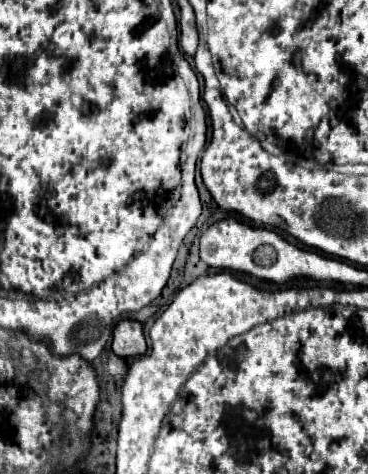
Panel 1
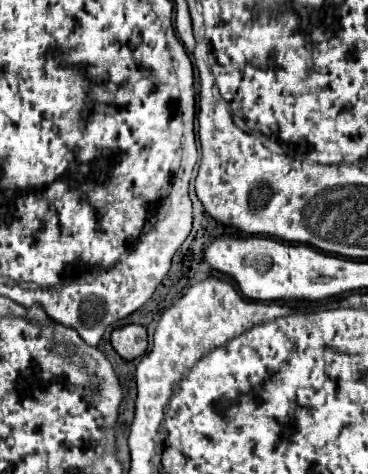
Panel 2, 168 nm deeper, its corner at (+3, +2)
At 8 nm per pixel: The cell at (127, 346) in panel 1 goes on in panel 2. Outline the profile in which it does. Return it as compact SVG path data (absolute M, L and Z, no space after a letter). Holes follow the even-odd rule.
M124 325L112 331L110 343L114 347L114 351L124 359L124 361L132 361L140 355L146 353L146 329L142 325Z

